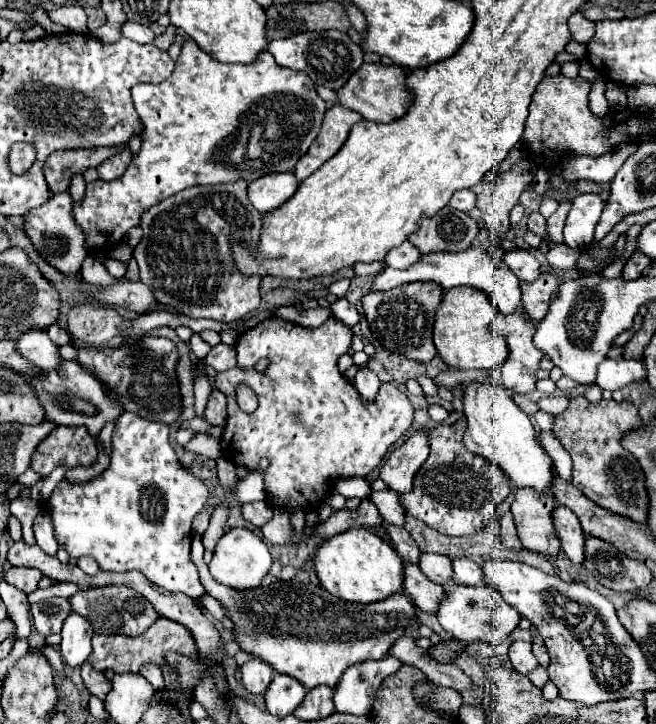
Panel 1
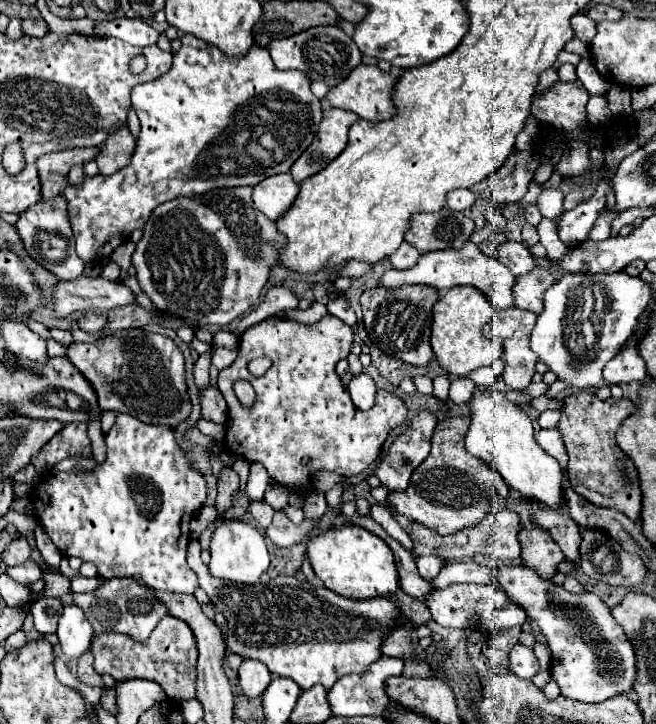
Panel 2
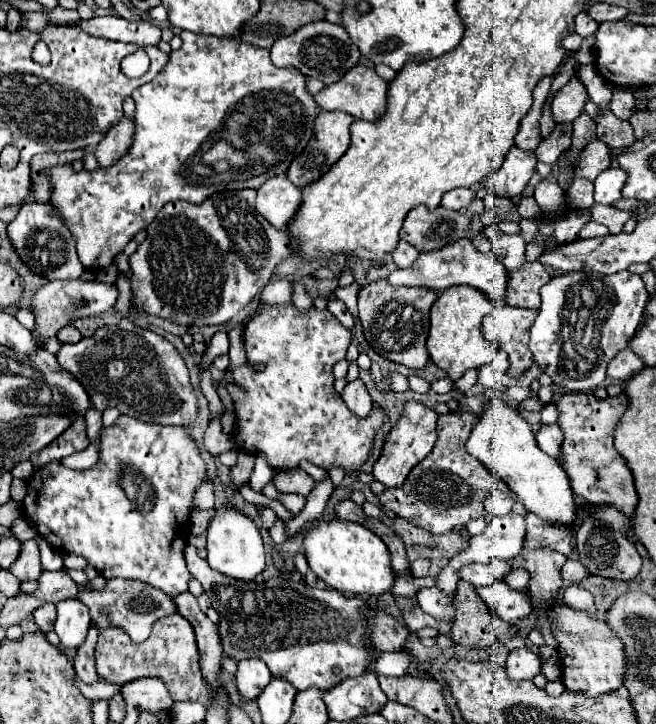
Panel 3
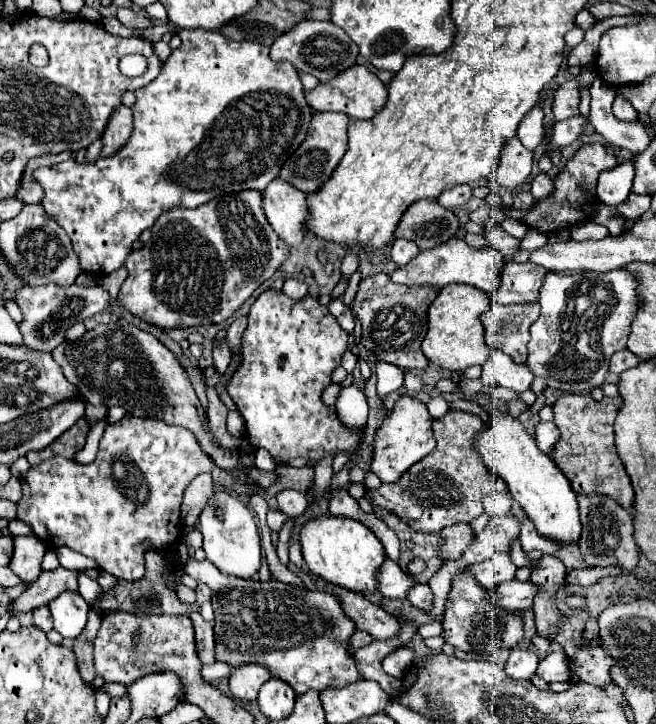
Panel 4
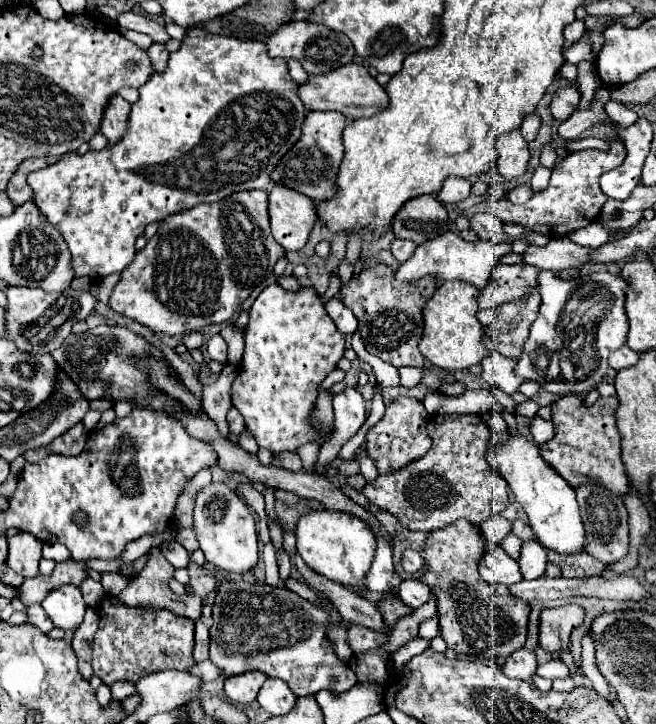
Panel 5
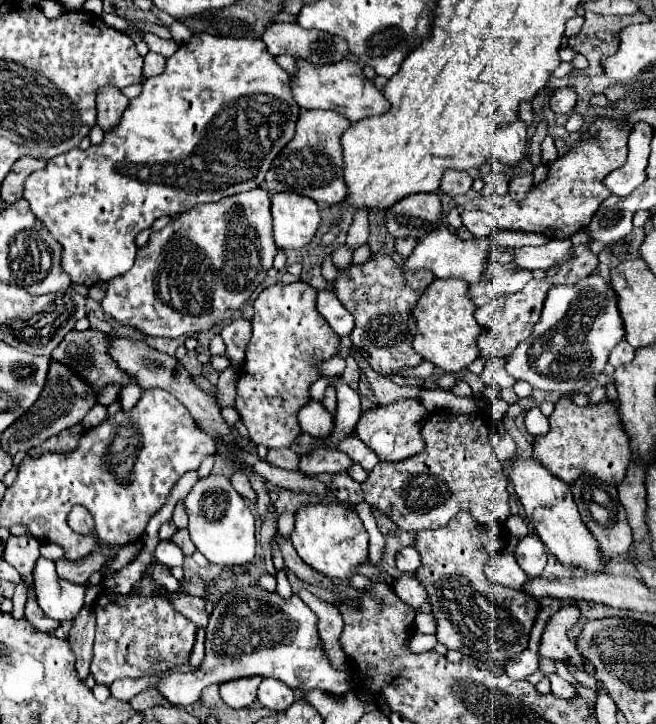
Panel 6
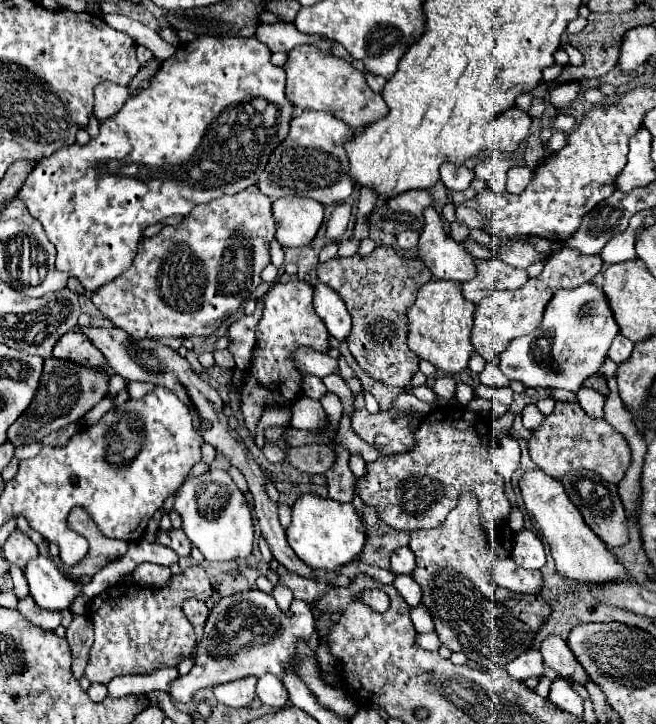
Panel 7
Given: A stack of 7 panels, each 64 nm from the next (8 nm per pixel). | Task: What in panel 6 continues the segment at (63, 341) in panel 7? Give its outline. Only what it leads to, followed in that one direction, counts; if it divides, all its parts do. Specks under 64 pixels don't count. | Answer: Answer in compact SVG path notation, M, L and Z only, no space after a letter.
M72 330L58 348L52 352L52 360L68 364L74 372L80 372L84 380L96 384L100 390L106 384L130 384L132 378L116 368L108 356L108 334L98 330Z

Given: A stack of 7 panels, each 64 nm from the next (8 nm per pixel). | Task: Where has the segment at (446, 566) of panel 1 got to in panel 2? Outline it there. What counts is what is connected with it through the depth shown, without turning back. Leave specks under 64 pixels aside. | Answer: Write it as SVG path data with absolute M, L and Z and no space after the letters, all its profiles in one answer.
M420 556L420 558L416 558L418 574L420 574L424 580L434 578L434 576L440 572L440 564L442 564L442 560L436 558L436 556Z

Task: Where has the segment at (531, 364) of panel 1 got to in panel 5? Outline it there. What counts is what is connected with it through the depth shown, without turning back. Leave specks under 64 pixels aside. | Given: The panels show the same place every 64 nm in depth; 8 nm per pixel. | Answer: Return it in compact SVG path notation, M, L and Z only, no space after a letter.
M530 288L528 294L524 294L522 298L518 300L512 300L512 302L506 302L506 304L500 304L496 308L490 308L490 310L480 310L476 316L482 324L482 330L484 330L484 336L482 336L482 344L486 348L486 352L498 352L498 354L504 354L508 358L516 358L520 356L522 352L522 344L526 342L528 338L528 332L530 332L530 326L532 322L536 320L538 316L538 310L540 310L540 288Z

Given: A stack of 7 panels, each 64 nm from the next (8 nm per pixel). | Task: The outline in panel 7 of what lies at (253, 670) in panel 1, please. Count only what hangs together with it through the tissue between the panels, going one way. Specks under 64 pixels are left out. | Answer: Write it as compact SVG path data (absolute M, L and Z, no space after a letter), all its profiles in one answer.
M244 678L234 680L232 684L220 684L214 688L214 696L218 702L230 706L230 708L246 708L254 700L254 686L256 678Z

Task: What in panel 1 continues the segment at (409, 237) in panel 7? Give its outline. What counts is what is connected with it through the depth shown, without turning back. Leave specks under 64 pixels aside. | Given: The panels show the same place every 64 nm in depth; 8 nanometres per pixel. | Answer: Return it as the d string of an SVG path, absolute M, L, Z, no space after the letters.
M406 240L406 242L402 242L398 248L392 248L392 250L388 252L386 258L384 258L384 262L386 262L386 266L390 266L390 268L404 270L404 268L410 268L412 264L416 264L418 258L420 258L418 248Z

